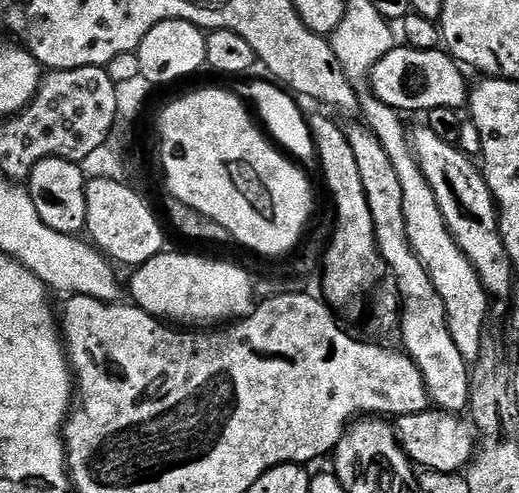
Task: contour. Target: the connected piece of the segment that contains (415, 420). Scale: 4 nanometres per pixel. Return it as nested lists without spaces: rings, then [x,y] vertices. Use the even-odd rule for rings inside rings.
[[[427,408],[417,414],[402,415],[395,419],[394,429],[404,453],[417,467],[424,466],[420,468],[425,471],[437,470],[440,474],[463,471],[471,463],[478,446],[477,427],[475,430],[464,416],[450,414],[447,410]]]

